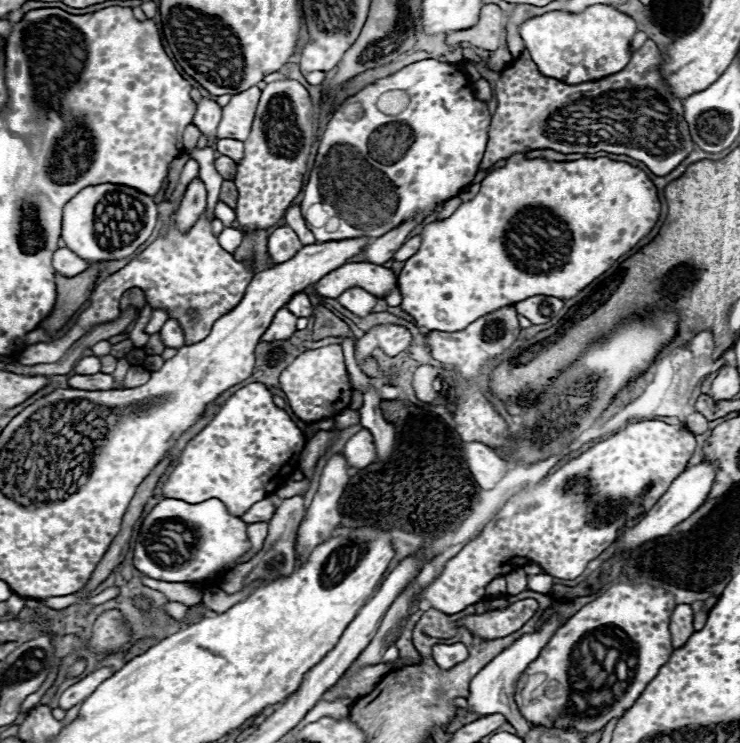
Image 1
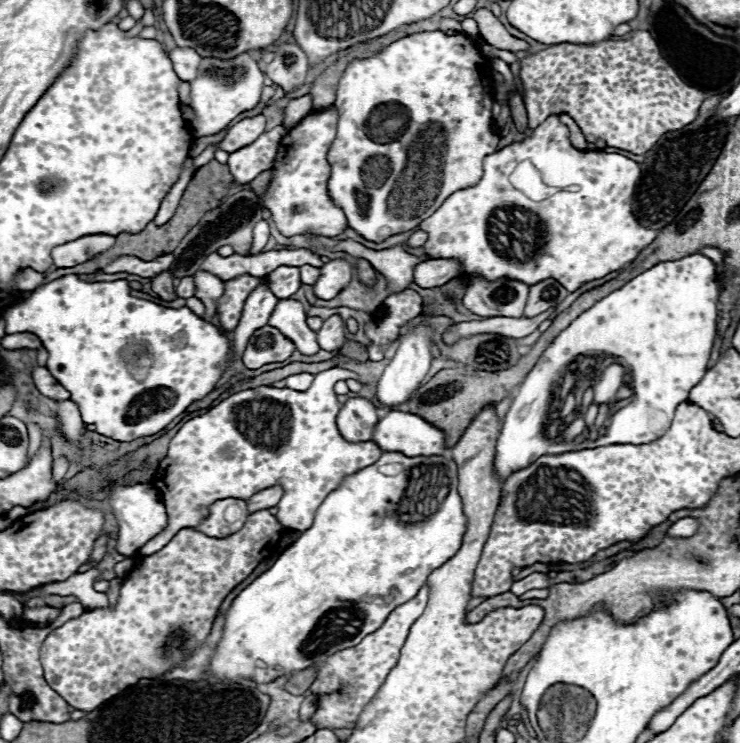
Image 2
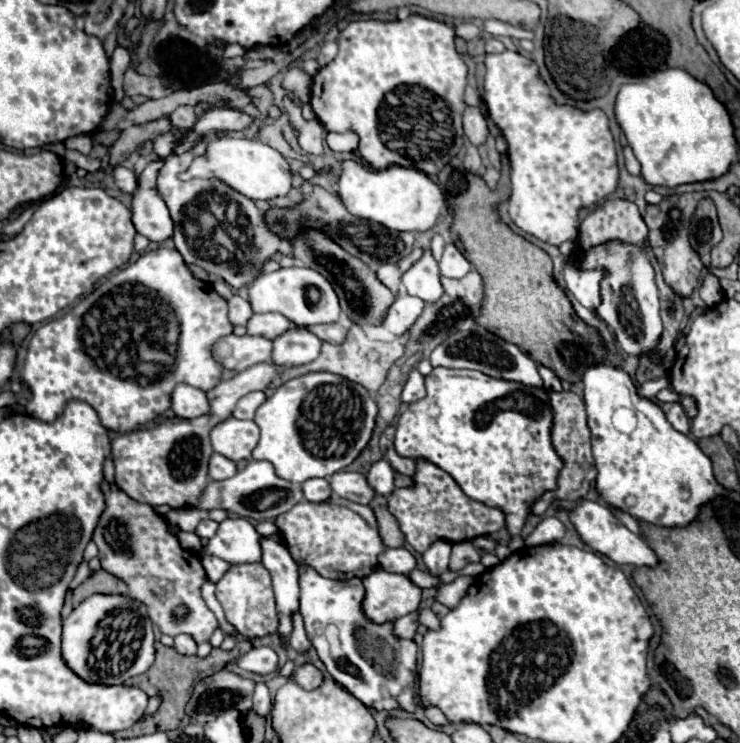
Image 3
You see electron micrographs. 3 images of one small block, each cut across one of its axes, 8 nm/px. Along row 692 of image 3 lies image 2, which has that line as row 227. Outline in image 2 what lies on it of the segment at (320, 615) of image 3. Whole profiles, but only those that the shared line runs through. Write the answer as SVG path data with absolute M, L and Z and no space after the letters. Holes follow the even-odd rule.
M440 30L416 32L400 38L382 52L352 60L346 66L334 102L340 118L336 140L328 152L332 166L328 192L344 210L352 230L372 242L382 242L388 236L414 230L424 218L434 214L450 194L474 186L482 178L482 160L496 152L500 140L492 130L494 98L492 86L486 80L488 60L480 54L476 44L466 34L448 36ZM374 156L386 156L392 164L390 178L380 188L372 188L362 180L362 168ZM394 192L396 204L390 204Z

